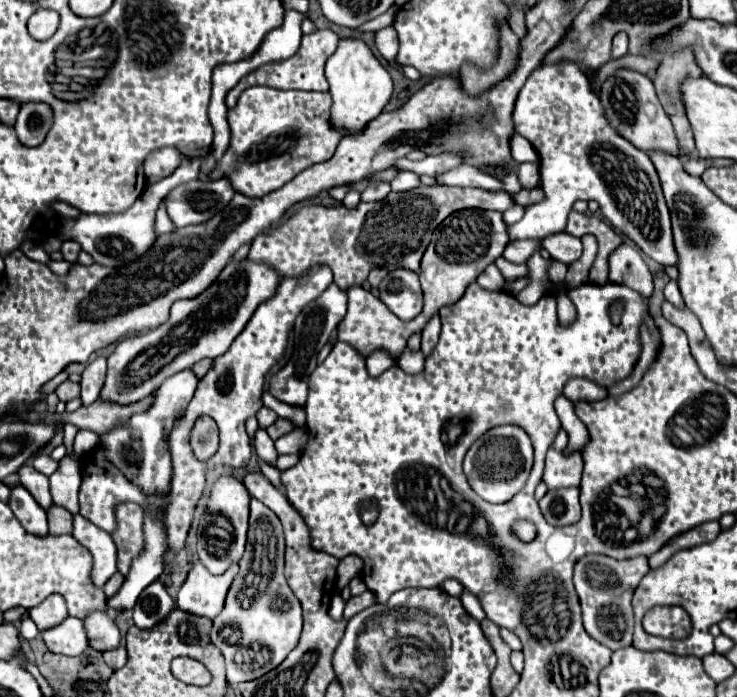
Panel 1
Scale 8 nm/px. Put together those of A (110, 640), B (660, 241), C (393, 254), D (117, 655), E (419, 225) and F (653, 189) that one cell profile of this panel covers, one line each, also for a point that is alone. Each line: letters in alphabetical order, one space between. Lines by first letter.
A
B F
C E
D

